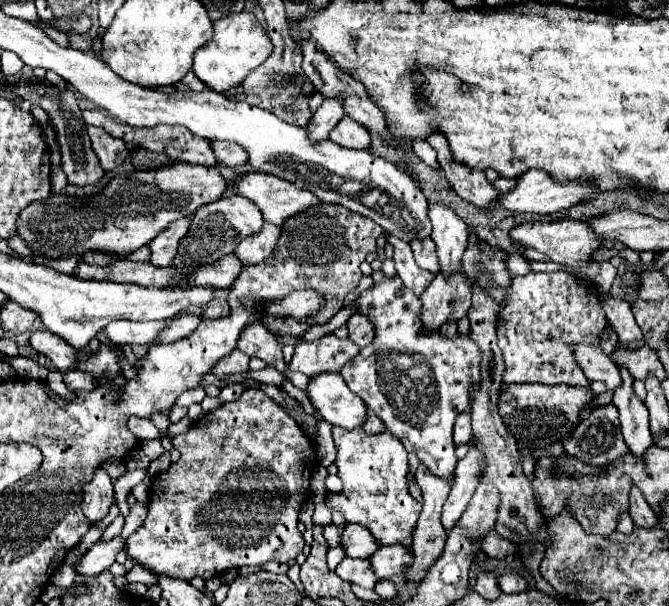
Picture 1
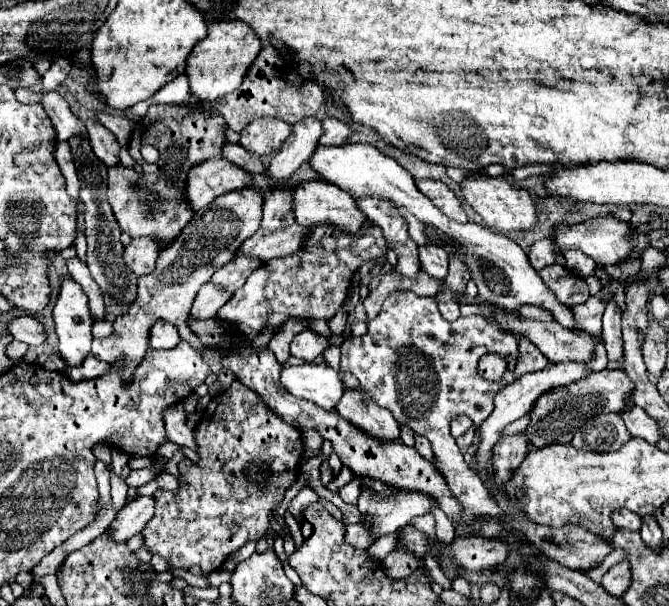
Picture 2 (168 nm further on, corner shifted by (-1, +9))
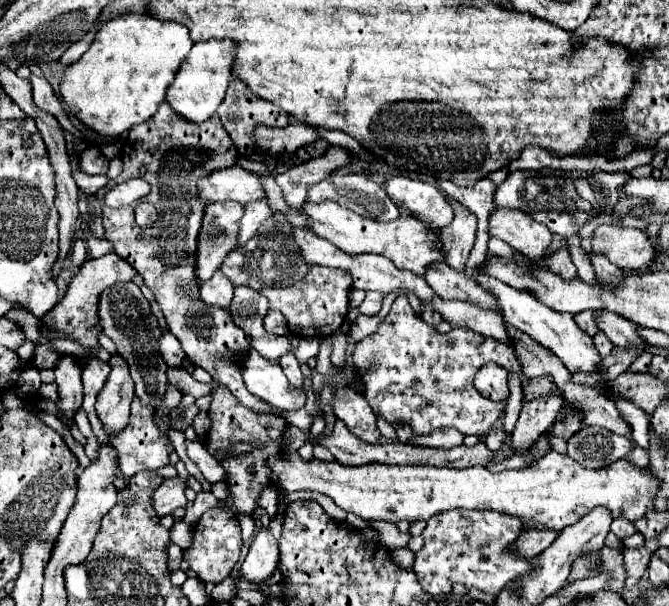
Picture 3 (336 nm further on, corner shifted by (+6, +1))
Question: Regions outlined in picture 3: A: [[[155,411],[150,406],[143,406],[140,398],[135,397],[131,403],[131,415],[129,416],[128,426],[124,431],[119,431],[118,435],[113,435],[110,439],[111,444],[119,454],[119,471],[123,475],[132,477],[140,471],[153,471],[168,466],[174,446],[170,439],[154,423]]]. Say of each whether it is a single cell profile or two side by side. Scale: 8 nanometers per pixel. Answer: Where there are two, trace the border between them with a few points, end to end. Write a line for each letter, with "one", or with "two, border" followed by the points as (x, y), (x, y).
A: one

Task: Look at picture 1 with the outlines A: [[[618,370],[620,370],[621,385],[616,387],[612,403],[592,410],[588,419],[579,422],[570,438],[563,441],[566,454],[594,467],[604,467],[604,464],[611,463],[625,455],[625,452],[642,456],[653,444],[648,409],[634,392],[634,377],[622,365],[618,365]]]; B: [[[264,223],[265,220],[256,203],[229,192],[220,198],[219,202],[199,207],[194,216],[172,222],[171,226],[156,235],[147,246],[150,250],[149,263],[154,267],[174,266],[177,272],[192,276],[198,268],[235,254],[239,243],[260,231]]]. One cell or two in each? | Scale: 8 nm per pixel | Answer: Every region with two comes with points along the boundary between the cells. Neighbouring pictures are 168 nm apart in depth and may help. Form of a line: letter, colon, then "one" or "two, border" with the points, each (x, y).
A: two, border (611, 405), (615, 407), (619, 418), (621, 435), (629, 451)
B: two, border (190, 218), (188, 220), (188, 227), (177, 244), (176, 252), (170, 260), (171, 265)

